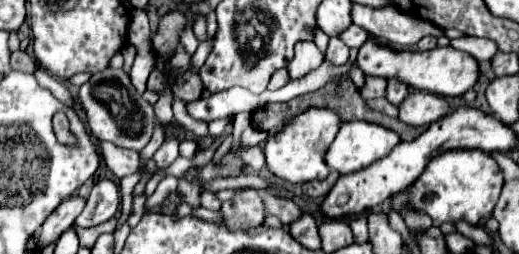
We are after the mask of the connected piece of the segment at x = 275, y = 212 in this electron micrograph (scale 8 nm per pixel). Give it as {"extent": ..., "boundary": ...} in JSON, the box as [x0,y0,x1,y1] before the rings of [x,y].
{"extent":[256,189,302,226],"boundary":[[[265,189],[256,190],[264,204],[266,204],[266,212],[272,214],[272,216],[276,216],[276,218],[280,218],[280,222],[284,226],[290,226],[292,222],[296,222],[302,216],[302,210],[292,200],[273,195]]]}

